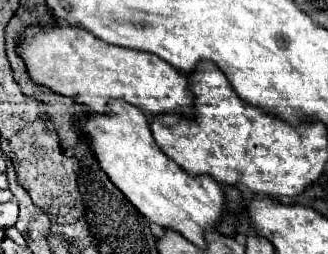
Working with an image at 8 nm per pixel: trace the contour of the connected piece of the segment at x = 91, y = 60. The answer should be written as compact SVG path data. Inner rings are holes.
M27 26L19 38L17 54L27 64L31 80L41 86L73 98L95 112L105 112L111 98L127 100L151 114L167 108L191 108L193 94L187 88L187 76L171 68L155 54L111 46L87 30L73 26Z

